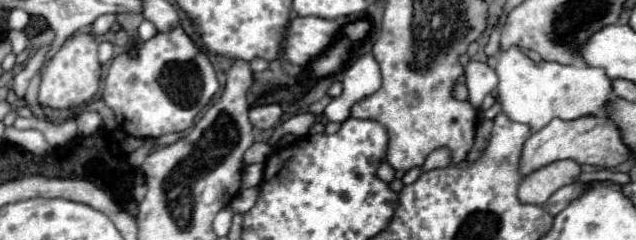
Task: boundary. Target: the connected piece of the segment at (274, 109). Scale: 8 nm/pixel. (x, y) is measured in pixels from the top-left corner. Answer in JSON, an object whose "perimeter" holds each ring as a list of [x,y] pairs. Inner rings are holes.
{"perimeter":[[[260,105],[260,107],[252,107],[250,109],[250,123],[256,129],[270,129],[278,123],[282,115],[280,105]]]}

